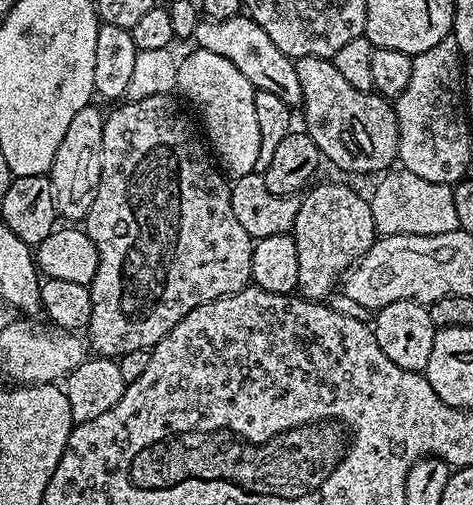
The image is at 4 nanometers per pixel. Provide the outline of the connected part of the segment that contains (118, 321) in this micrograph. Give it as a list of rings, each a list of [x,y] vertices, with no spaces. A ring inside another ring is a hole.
[[[167,95],[140,99],[139,101],[127,100],[122,103],[124,105],[119,109],[105,114],[104,151],[100,159],[100,187],[96,191],[96,199],[84,222],[85,231],[92,239],[92,243],[96,243],[96,251],[98,252],[96,275],[88,286],[92,299],[88,345],[100,357],[117,359],[128,355],[128,351],[140,351],[141,349],[149,351],[156,343],[160,343],[160,339],[164,339],[164,335],[168,335],[168,331],[172,331],[172,327],[176,327],[176,323],[180,323],[180,319],[184,319],[184,315],[188,315],[188,311],[192,311],[212,299],[232,295],[251,284],[250,272],[252,271],[254,241],[248,235],[248,231],[244,231],[244,227],[240,227],[240,219],[236,219],[236,211],[232,211],[231,182],[224,176],[223,170],[212,160],[211,150],[208,148],[199,126],[195,122],[195,126],[190,122],[191,114],[189,112],[186,114],[173,99],[173,96]]]

